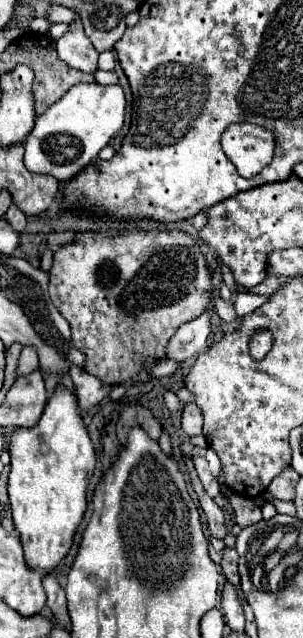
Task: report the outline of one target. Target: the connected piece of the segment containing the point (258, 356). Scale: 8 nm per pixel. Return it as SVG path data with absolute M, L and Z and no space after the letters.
M266 329L252 335L252 339L250 339L250 355L252 355L252 359L262 361L268 355L268 351L272 349L272 341L274 341L274 337Z

